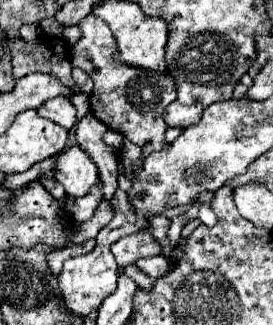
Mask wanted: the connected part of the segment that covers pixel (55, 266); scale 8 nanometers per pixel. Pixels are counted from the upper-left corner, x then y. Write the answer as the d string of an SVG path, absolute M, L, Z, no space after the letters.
M88 240L88 242L82 244L82 246L74 246L74 244L72 244L72 246L66 246L66 248L60 248L60 250L52 250L52 252L48 254L48 260L46 260L46 262L48 262L52 274L58 276L60 270L62 270L64 260L74 258L74 256L84 256L84 254L88 254L92 248L94 248L94 240Z

